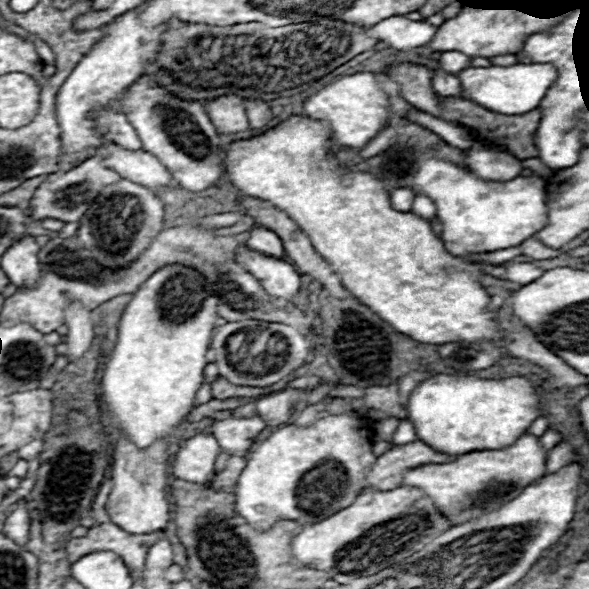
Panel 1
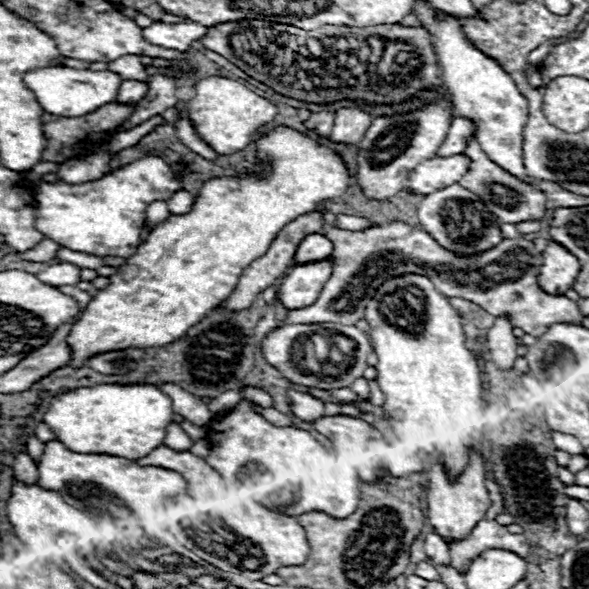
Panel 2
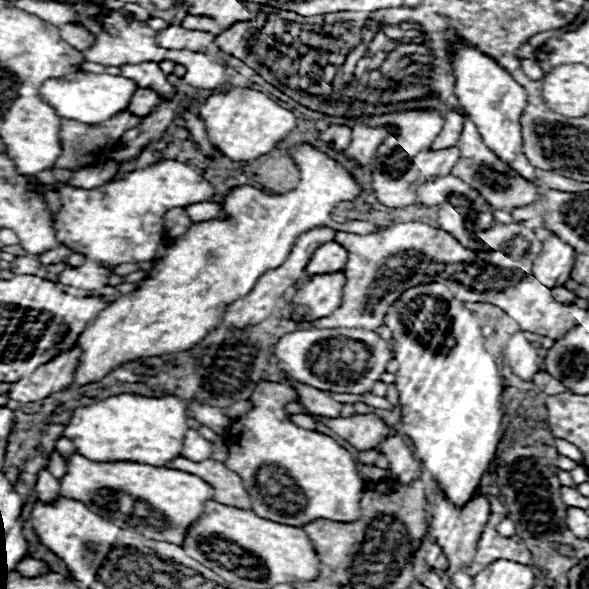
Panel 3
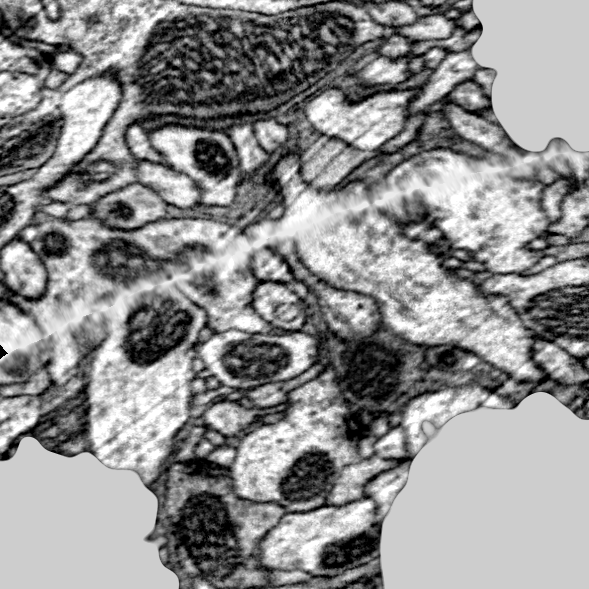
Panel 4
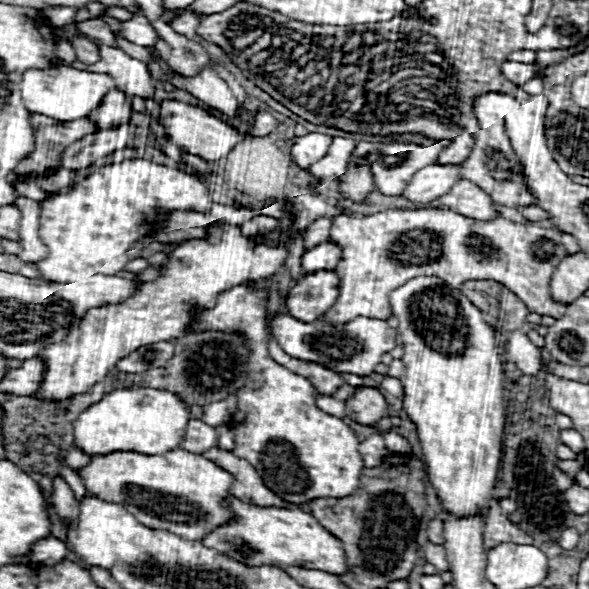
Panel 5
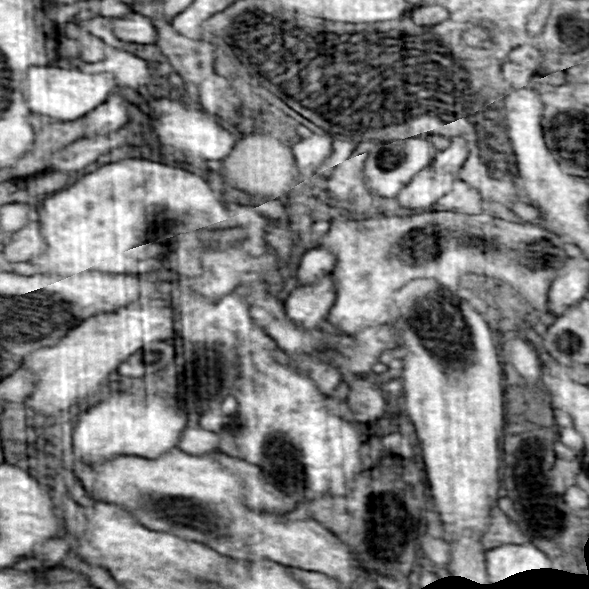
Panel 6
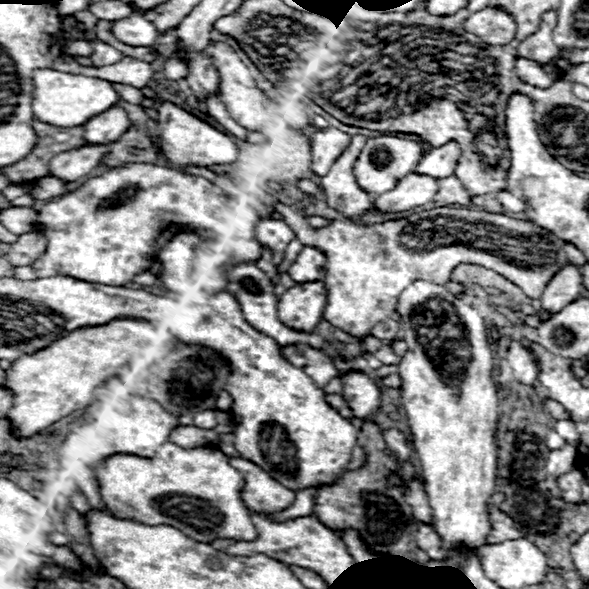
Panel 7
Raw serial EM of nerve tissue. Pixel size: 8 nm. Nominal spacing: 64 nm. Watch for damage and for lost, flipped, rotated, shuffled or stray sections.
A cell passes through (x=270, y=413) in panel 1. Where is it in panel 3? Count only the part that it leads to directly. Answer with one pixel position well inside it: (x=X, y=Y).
(x=319, y=403)

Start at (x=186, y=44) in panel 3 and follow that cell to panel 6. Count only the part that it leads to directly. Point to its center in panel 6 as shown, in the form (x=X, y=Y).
(x=138, y=30)

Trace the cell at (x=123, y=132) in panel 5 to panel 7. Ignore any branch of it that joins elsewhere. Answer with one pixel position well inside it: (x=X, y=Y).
(x=68, y=166)

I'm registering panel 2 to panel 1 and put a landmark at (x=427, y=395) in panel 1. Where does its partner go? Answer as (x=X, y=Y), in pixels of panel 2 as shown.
(x=154, y=398)

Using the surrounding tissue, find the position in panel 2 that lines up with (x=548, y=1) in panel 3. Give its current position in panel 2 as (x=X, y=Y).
(x=551, y=13)

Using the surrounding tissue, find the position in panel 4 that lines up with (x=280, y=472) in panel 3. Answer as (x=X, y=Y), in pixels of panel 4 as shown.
(x=308, y=464)

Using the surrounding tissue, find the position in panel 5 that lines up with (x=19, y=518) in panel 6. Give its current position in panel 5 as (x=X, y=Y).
(x=21, y=517)

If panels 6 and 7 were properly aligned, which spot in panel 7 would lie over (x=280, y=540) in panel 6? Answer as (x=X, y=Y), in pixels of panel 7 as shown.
(x=275, y=537)

